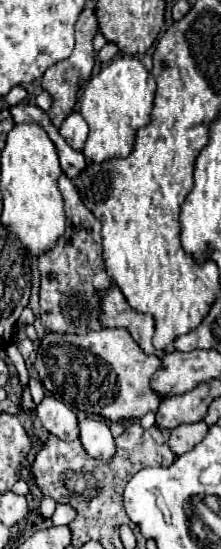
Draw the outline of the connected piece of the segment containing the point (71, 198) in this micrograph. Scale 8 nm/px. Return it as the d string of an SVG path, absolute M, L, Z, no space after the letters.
M60 175L58 179L62 197L64 197L64 211L66 211L66 233L58 239L58 243L44 251L38 257L40 267L40 319L48 331L54 333L86 333L92 329L102 329L98 321L98 297L94 291L108 289L112 279L108 277L102 261L102 235L100 235L100 221L84 207L78 189L74 183Z

